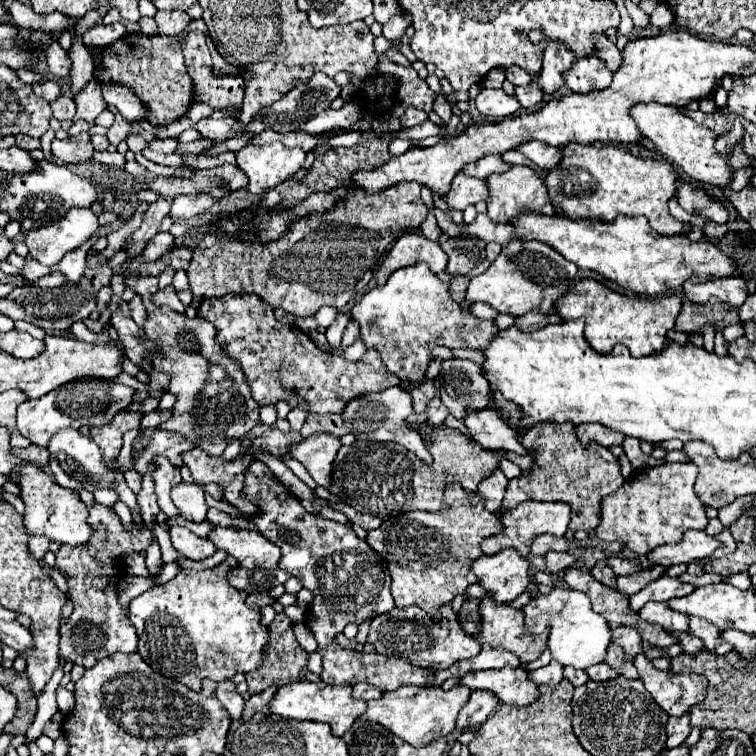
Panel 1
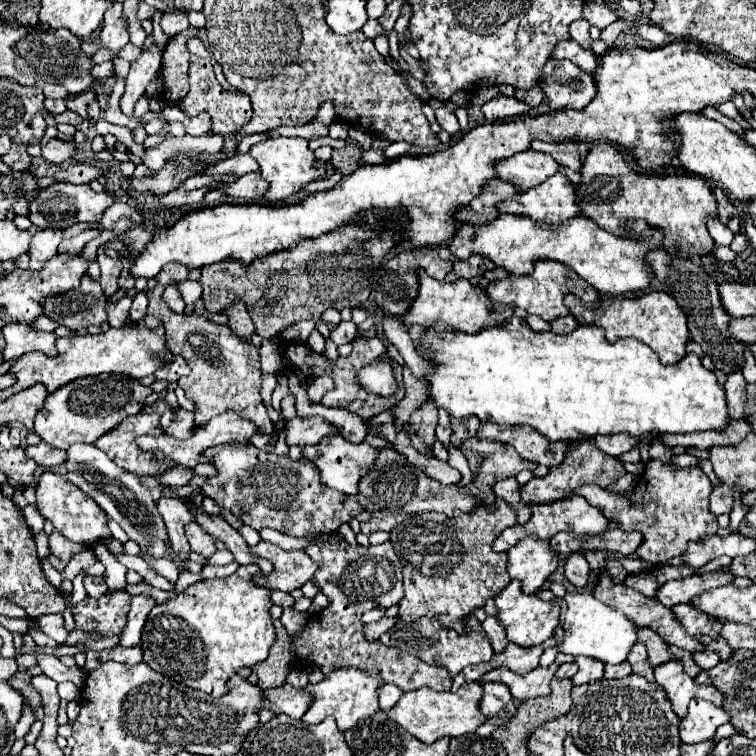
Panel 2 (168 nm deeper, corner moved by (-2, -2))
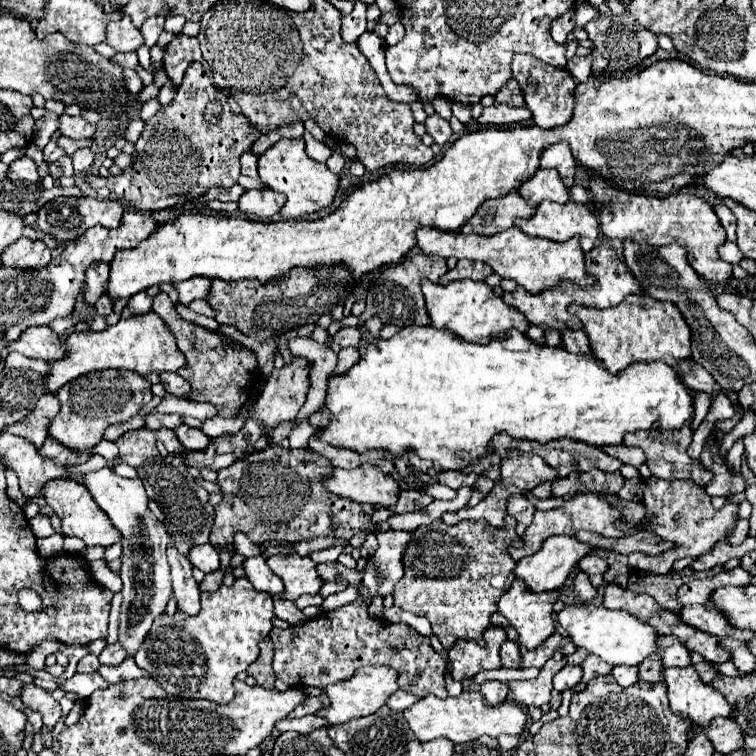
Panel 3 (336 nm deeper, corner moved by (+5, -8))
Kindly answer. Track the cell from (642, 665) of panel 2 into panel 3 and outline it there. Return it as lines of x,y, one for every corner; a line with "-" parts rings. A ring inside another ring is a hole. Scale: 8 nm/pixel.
657,653
649,655
649,659
645,659
643,663
637,665
639,669
639,679
641,681
647,681
647,683
653,683
653,681
659,681
661,679
661,659
657,657

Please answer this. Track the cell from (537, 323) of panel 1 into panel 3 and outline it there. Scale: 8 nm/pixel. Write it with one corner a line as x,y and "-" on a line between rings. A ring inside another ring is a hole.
565,329
561,331
561,341
565,345
565,349
573,351
573,353
591,353
589,343
587,343
587,335
581,329

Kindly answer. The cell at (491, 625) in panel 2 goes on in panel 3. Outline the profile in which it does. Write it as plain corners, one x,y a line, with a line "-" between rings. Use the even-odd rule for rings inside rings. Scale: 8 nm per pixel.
505,641
503,645
501,645
501,651
499,651
499,655
501,655
501,663
503,663
503,667
519,667
519,645
515,643
515,641

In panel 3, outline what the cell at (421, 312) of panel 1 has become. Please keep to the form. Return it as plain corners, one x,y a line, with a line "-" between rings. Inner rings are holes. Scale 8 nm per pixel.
423,279
421,291
425,295
425,307
427,307
427,315
431,319
431,327
449,329
465,341
487,343
491,337
505,335
511,327
519,329
521,333
527,331
529,323
527,323
525,315
521,315
521,311
517,311
515,307
503,303
503,299
499,295
495,295
491,291
491,287
485,285
483,281
461,279
461,281
453,281
443,287
439,283
431,283
429,279

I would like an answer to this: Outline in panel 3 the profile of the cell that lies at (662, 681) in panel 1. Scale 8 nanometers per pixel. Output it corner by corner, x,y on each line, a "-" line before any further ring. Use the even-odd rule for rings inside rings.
693,667
665,669
663,681
669,689
671,711
689,717
697,725
707,727
713,717
729,717
733,713
731,705
719,691
699,681

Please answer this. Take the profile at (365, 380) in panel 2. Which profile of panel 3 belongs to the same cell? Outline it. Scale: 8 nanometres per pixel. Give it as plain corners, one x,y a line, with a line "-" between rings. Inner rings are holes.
429,325
427,327
405,327
403,331
399,331
391,339
375,339
373,343
369,343
355,367
351,367
341,377
329,379
325,407
333,415
331,423
323,431
325,441
329,441
333,445
349,447
349,449
353,449
357,453
361,453
365,449
385,449
391,455
403,455
405,449
415,449
415,453
421,459
429,459
429,461
433,461
435,465
439,465
443,469
461,469
461,467
469,465
469,461
485,457
485,453
491,447
491,437
497,435
497,433
507,433
513,439
529,439
529,441
541,441
541,443
561,439
561,437
569,437
573,441
583,441
583,443
589,443
589,445
595,445
595,447
605,447
605,445
623,445
623,437
629,431
649,429
655,423
659,425
657,427
659,431
681,429
689,419
695,417
695,405
693,405
693,399
691,399
691,393
689,393
687,385
683,383
679,373
673,367
669,367
667,363
661,363
661,361
631,363
623,371
611,373
605,367
601,367
601,363
597,363
597,359
591,353
575,355
575,353
569,353
565,347
537,345
527,335
523,335
521,331
509,331
509,335
505,335
505,339
489,339
489,343
477,345
477,343
463,341
461,337
451,333
449,329
433,329
-
457,457
461,457
461,463
455,461

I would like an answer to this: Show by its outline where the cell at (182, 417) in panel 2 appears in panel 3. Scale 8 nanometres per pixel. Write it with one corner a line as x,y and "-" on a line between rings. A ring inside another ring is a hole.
185,423
177,425
173,429
177,433
177,439
179,443
185,447
185,449
191,449
191,451
197,451
197,449
205,449
207,443
209,443
209,437
201,433
201,429
193,429
193,427
185,427

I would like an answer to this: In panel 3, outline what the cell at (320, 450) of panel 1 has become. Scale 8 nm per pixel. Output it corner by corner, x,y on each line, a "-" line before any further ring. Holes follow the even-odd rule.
363,463
353,471
333,469
333,473
327,475
323,483
327,491
339,497
349,497
351,501
383,507
391,507
397,503
397,481
389,473
383,473
377,465
371,463

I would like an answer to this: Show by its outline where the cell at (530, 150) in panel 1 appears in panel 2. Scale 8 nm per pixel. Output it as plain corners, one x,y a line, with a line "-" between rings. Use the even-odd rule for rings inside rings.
532,141
532,149
552,155
560,165
570,167
572,171
580,171
582,159
578,153
576,141
564,141
564,143
546,143
546,141

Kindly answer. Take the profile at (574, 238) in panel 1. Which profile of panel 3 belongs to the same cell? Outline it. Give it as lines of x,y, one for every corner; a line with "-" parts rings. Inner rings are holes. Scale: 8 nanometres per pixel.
419,227
417,229
417,247
423,255
437,255
443,259
469,259
481,261
493,267
497,275
503,279
513,279
517,285
525,287
531,293
539,293
561,279
571,279
577,285
595,285
595,277
587,273
585,267
585,251
581,251
581,243
577,239
569,239
565,243
549,243
547,239
533,239
525,235
517,227
509,227
497,235
465,235
461,231
439,231
433,227

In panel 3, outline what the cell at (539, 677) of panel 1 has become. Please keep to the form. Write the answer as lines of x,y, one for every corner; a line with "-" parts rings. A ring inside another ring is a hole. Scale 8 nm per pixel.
565,665
555,677
553,677
553,687
557,691
565,691
575,687
581,681
581,667
579,665

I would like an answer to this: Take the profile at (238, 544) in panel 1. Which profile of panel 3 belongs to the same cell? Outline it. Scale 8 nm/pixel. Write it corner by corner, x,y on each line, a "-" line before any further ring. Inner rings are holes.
297,553
271,555
271,557
267,557
267,565
285,583
281,599
295,601
297,597
301,597
305,593
315,595
323,583
315,571
315,563
309,557
301,557

